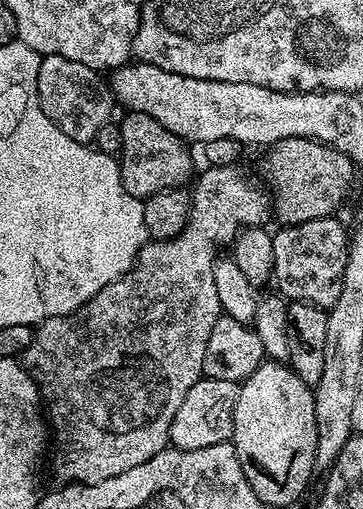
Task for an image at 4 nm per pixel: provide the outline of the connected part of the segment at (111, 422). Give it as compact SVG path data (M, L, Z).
M217 165L205 168L205 173L195 178L192 194L192 210L188 216L186 227L177 237L169 241L149 240L147 245L140 248L136 257L136 264L123 273L114 283L102 287L94 299L90 299L78 311L70 315L62 315L54 319L46 319L41 325L35 326L30 347L22 355L23 364L32 374L36 384L40 386L40 396L46 406L47 416L50 418L51 428L54 430L54 453L56 458L51 458L50 465L56 468L56 473L61 477L61 482L75 483L77 485L93 485L102 483L106 479L114 479L122 475L122 471L130 471L130 467L138 467L138 463L146 463L163 449L169 448L170 423L174 423L174 414L178 407L182 407L182 399L186 399L186 391L194 387L194 383L201 380L206 359L206 343L210 343L210 331L214 331L214 323L221 317L222 312L218 301L217 288L214 285L214 265L218 258L216 245L231 246L237 233L245 227L264 227L270 221L270 197L259 184L255 185L246 174L236 165L218 167Z

